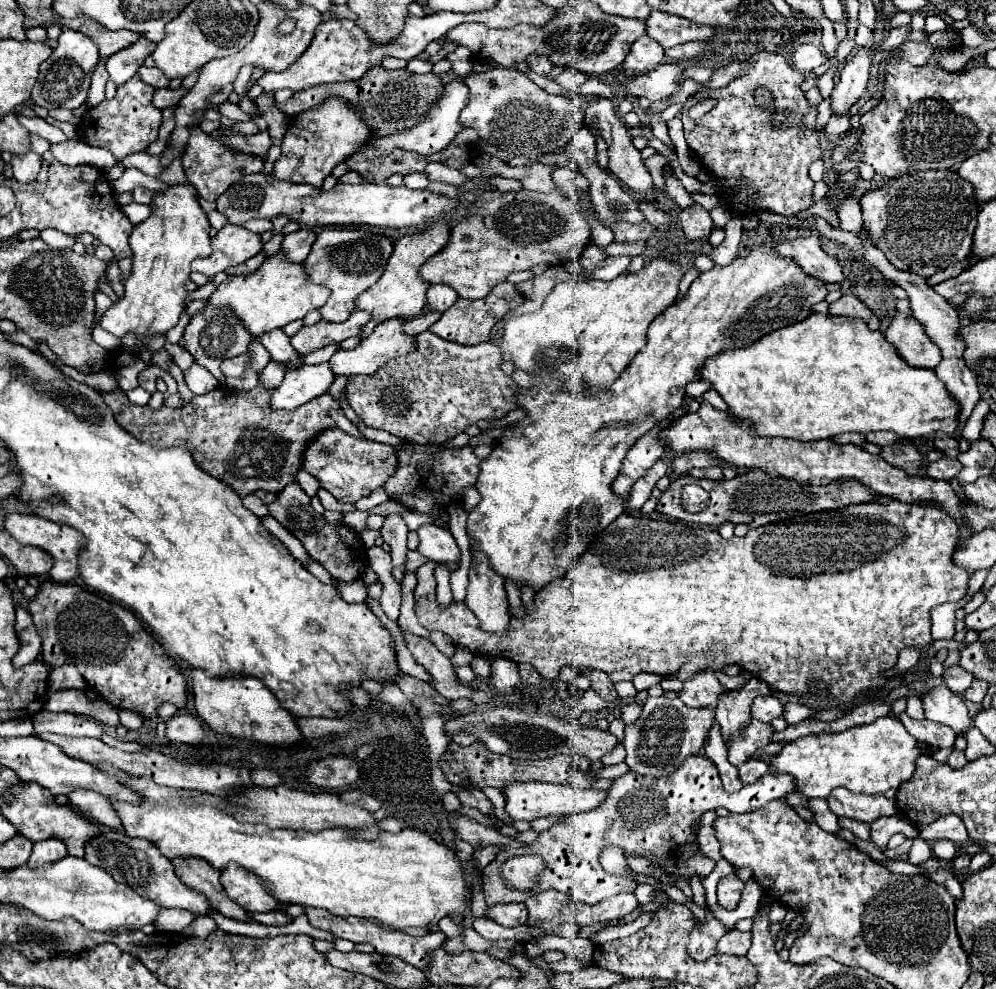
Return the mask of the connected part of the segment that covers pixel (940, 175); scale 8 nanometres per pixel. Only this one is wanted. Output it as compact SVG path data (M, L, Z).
M927 170L915 176L891 178L881 188L867 190L859 202L871 240L891 264L899 270L929 278L971 254L979 214L979 204L975 204L973 194L973 186L959 178L955 170Z

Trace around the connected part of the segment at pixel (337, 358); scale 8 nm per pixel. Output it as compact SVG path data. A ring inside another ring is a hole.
M391 318L383 324L379 324L357 348L353 350L337 350L333 354L331 362L331 370L335 374L343 374L343 376L353 376L353 374L375 374L387 360L391 358L399 358L405 354L411 354L415 350L415 336L409 336L403 332L403 318Z

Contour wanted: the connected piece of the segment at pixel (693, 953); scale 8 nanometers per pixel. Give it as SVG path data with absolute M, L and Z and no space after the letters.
M707 910L705 920L697 922L695 928L691 930L689 944L687 944L687 954L693 960L707 960L717 954L717 942L719 938L727 932L727 928L715 918L711 910Z

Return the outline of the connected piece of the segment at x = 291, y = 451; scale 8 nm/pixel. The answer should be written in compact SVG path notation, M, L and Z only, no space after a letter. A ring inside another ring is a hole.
M219 386L203 396L195 396L191 404L181 408L161 406L159 410L129 402L121 388L97 392L103 396L125 432L157 448L187 448L203 472L231 486L239 496L253 494L255 490L281 492L293 482L301 470L299 464L303 464L303 448L307 448L307 440L315 440L323 428L335 428L329 412L341 410L341 404L331 394L317 396L295 410L273 410L271 406L265 406L265 396L271 400L271 392L263 392L261 386L249 392Z

